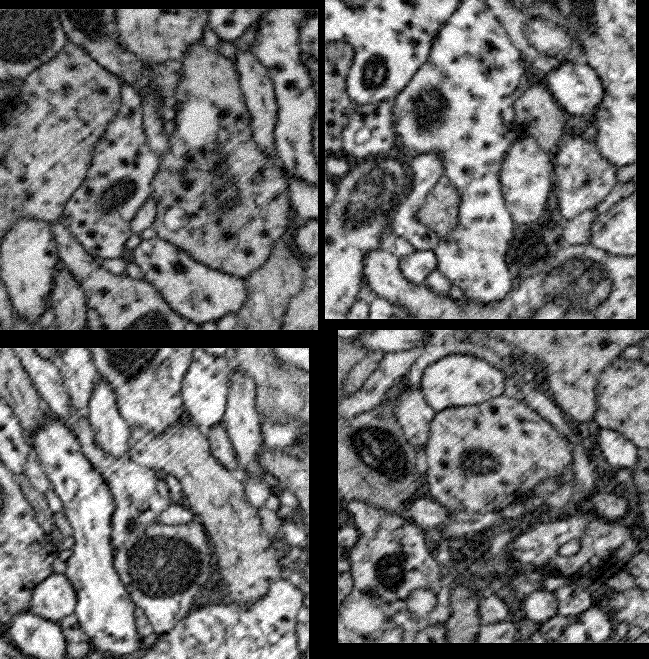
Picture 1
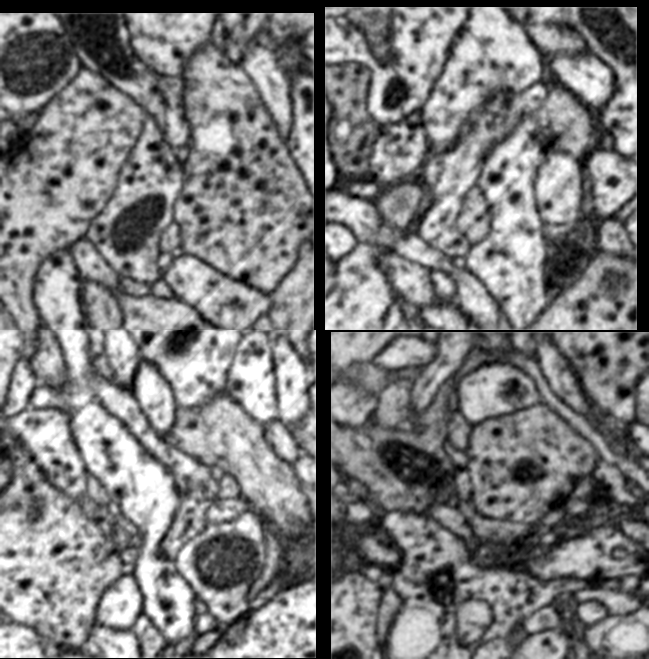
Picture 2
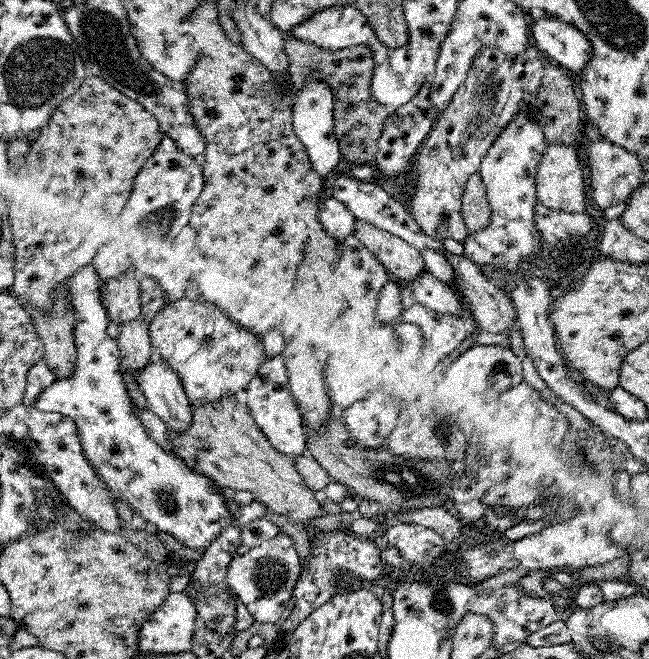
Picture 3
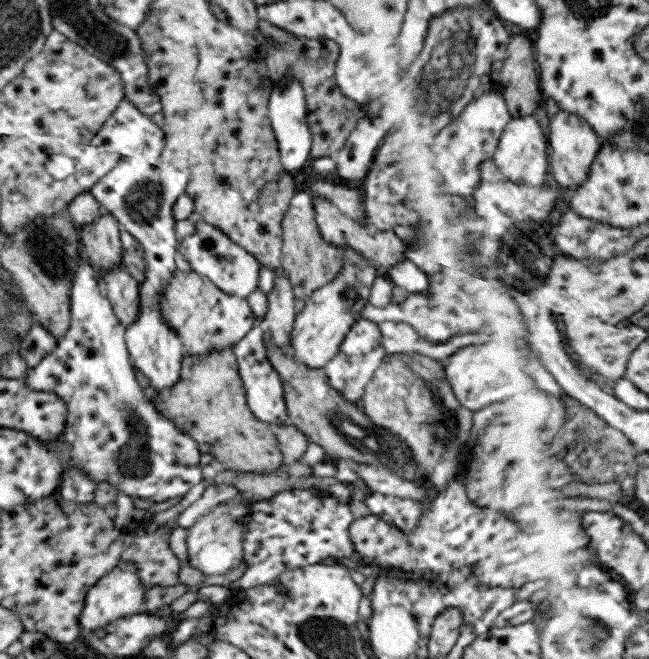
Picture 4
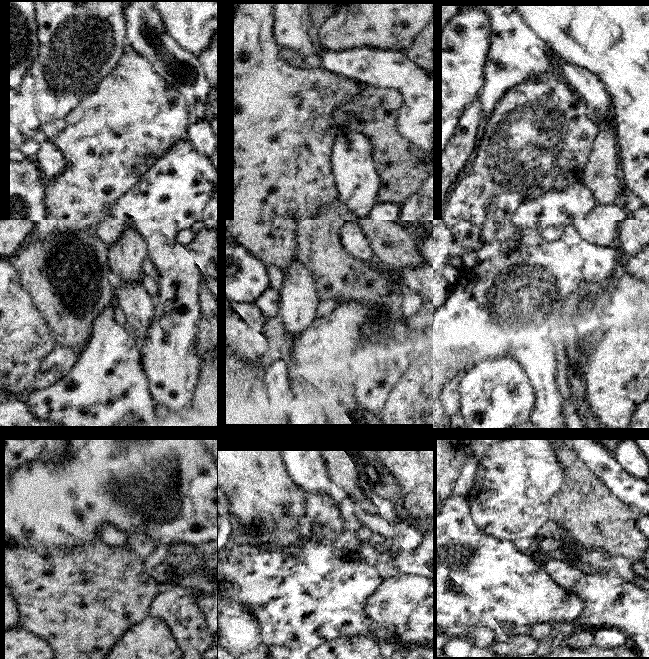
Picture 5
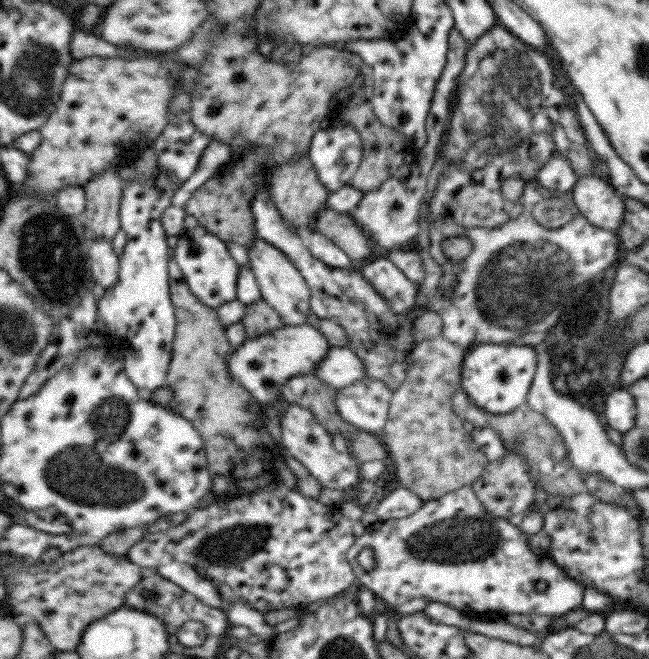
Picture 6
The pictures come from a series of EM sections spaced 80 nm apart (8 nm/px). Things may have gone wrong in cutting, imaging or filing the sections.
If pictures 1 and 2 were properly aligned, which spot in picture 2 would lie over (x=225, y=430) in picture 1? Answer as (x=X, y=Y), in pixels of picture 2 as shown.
(x=276, y=418)

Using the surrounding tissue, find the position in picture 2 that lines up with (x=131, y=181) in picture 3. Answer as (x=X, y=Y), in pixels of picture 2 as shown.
(x=118, y=174)

